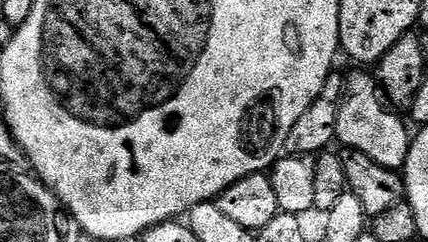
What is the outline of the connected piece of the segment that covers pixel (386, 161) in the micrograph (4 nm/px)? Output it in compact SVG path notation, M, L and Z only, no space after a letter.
M354 71L358 72L352 73L350 77L348 75L345 77L342 99L338 101L337 143L339 145L342 143L350 152L366 154L368 158L372 158L372 162L380 162L380 166L385 168L405 169L412 139L412 132L406 129L407 121L405 119L402 121L398 117L401 115L388 107L379 89L377 79L371 73L370 76L366 73L369 71Z

